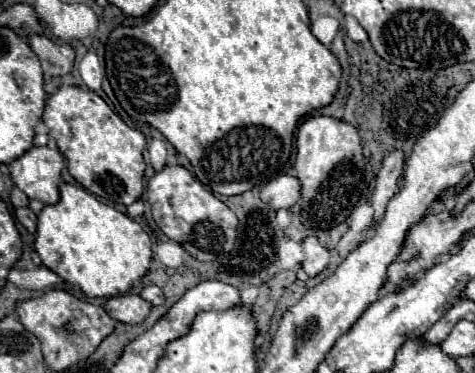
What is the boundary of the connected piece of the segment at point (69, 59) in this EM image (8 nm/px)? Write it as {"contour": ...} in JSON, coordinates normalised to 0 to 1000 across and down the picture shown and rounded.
{"contour":[[[61,97],[57,118],[82,150],[95,214],[116,209],[116,204],[137,204],[154,182],[158,139],[145,118],[103,113],[95,97]]]}

